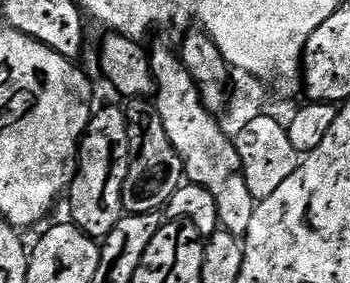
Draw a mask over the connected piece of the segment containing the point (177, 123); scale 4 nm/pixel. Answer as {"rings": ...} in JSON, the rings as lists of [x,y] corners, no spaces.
{"rings":[[[169,47],[152,48],[149,60],[157,82],[157,112],[163,121],[163,129],[167,129],[171,145],[179,153],[184,178],[207,189],[207,193],[215,197],[220,230],[244,237],[251,226],[251,217],[255,217],[258,200],[251,197],[251,189],[247,189],[247,181],[240,174],[241,162],[236,142],[225,136],[224,129],[217,124],[218,116],[211,114],[203,105],[191,73],[187,73],[180,54],[174,48],[173,51]]]}

